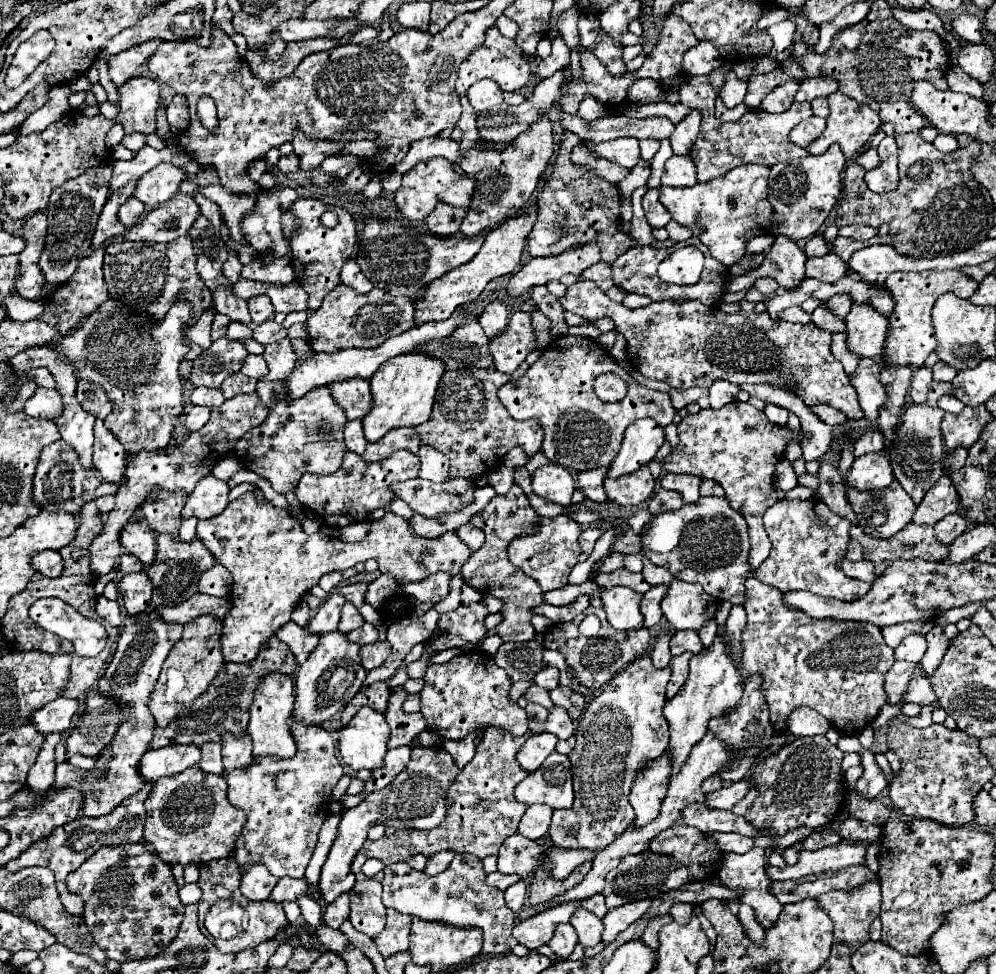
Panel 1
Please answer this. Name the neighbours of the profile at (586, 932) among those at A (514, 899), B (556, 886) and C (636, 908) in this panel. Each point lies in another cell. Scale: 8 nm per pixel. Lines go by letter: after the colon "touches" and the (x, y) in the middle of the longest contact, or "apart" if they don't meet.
A: apart
B: apart
C: touches (602, 930)

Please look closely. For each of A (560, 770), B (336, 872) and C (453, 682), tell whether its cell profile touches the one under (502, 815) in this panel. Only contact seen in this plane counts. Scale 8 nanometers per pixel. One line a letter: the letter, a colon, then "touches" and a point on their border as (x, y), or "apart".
A: touches (514, 790)
B: touches (445, 813)
C: touches (515, 735)

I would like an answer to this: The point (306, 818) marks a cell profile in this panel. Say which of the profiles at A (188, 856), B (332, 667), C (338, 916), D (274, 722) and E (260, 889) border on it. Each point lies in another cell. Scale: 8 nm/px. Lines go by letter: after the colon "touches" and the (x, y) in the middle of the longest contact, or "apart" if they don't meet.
A: touches (237, 810)
B: touches (307, 721)
C: apart
D: touches (282, 758)
E: touches (261, 866)

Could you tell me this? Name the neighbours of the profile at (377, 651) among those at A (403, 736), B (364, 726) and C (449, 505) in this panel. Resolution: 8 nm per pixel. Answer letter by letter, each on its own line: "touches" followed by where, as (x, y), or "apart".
A: apart
B: apart
C: apart

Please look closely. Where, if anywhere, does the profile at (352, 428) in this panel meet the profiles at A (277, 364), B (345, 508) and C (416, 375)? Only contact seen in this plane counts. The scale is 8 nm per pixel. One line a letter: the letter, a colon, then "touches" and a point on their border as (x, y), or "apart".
A: touches (343, 437)
B: touches (354, 452)
C: touches (364, 433)

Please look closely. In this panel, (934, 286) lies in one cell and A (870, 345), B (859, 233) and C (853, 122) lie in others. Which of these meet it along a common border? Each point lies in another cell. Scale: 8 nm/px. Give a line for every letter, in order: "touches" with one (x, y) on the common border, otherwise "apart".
A: touches (885, 339)
B: apart
C: apart

